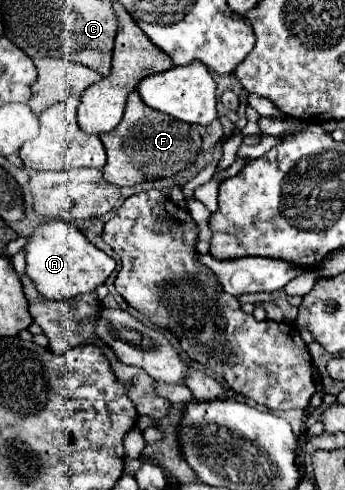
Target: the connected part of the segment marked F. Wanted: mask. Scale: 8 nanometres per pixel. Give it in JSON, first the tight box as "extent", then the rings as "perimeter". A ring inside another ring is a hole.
{"extent":[100,92,202,186],"perimeter":[[[130,92],[122,122],[106,134],[100,134],[108,162],[102,168],[104,180],[114,186],[136,186],[148,180],[170,178],[196,164],[202,150],[202,136],[186,122],[146,106],[138,92]]]}

